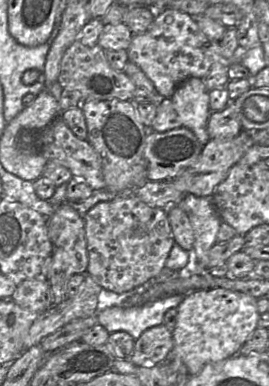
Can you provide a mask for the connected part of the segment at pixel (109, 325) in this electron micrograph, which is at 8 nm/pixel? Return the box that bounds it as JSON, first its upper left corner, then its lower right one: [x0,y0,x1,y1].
[94,294,184,340]

